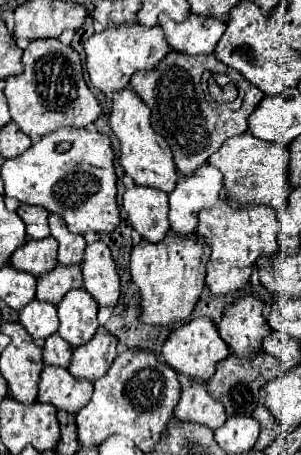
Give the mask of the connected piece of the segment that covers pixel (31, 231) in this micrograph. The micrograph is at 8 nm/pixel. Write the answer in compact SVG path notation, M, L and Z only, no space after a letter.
M20 204L18 216L26 222L26 232L30 238L46 238L48 230L48 210L42 206L24 206Z

